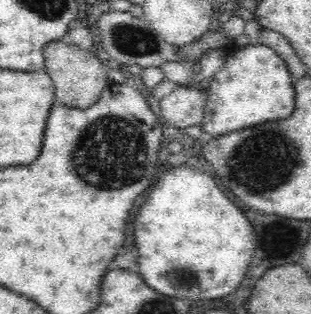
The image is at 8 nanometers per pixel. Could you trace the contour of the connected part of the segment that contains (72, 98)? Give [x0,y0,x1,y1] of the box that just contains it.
[43,34,110,109]

